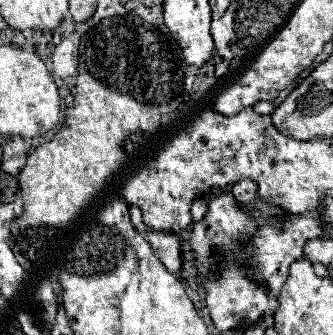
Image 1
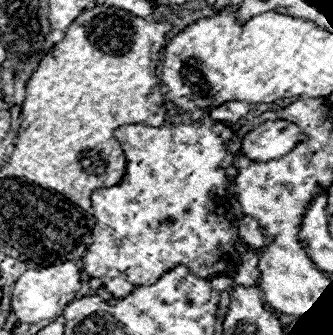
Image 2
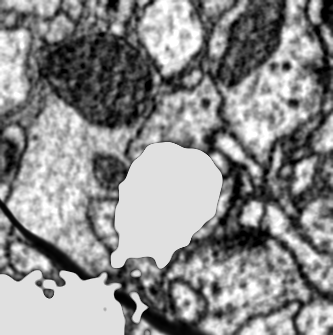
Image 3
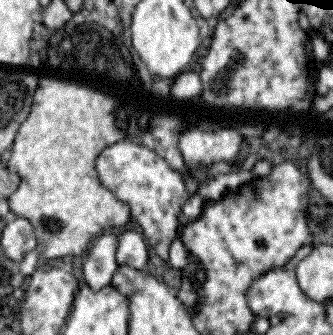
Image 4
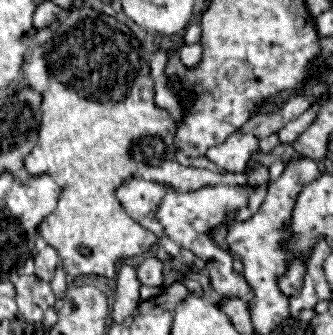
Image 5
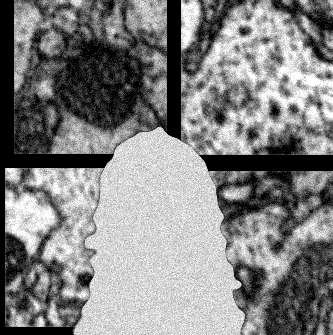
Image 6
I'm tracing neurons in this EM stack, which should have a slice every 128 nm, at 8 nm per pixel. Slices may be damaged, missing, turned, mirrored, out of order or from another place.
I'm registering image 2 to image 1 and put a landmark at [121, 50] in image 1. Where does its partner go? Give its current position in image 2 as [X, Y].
[14, 221]

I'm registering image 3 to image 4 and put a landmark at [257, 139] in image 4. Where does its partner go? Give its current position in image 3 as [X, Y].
[251, 202]

